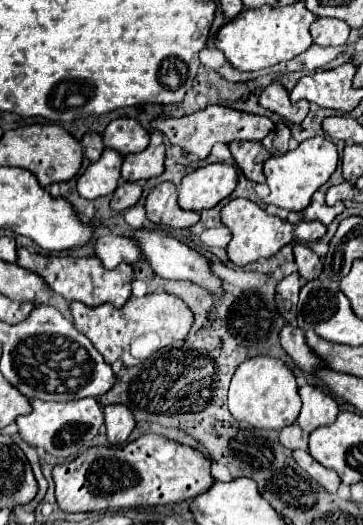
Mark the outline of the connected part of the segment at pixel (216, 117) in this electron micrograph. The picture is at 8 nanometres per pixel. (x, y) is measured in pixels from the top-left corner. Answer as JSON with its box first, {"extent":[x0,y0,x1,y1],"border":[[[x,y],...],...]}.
{"extent":[151,105,275,159],"border":[[[209,105],[203,111],[197,111],[179,119],[155,119],[151,123],[153,129],[159,129],[167,135],[171,145],[179,145],[185,153],[193,153],[199,159],[205,159],[215,143],[231,143],[231,141],[261,141],[275,125],[261,115],[235,111],[223,105]]]}

